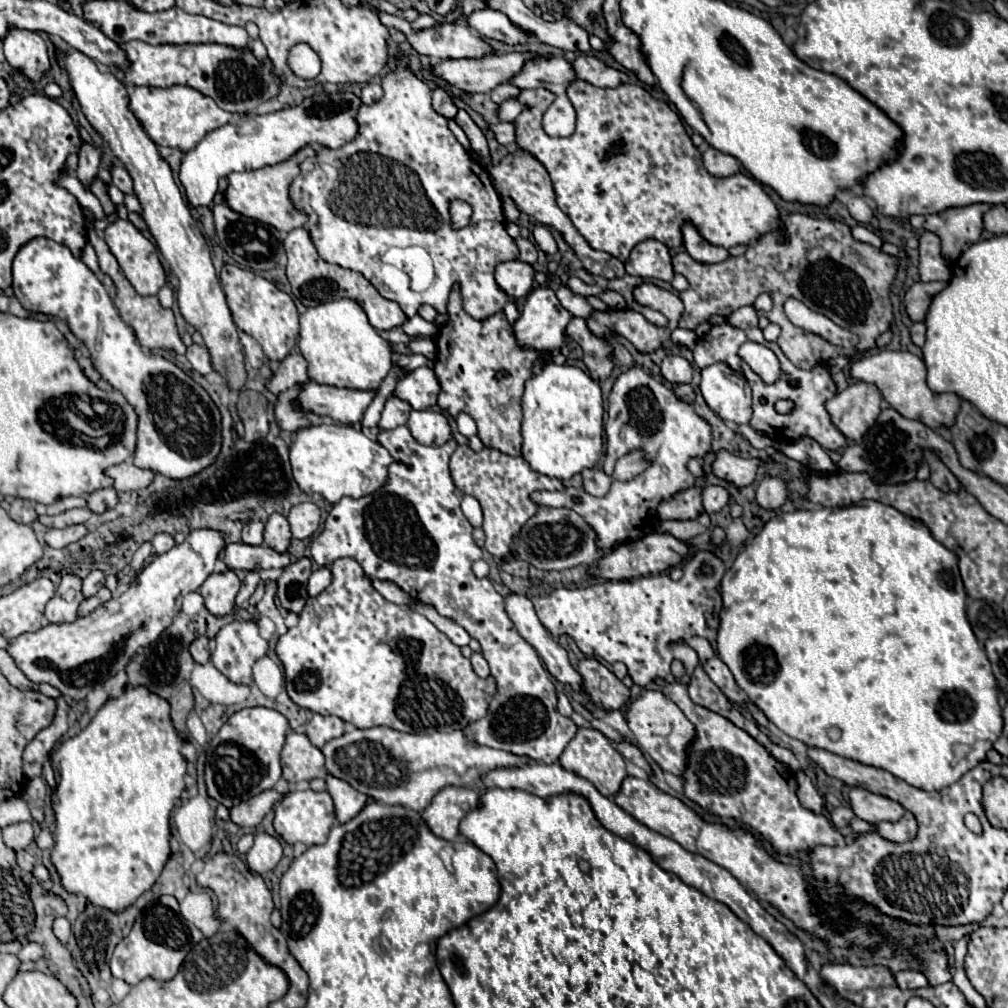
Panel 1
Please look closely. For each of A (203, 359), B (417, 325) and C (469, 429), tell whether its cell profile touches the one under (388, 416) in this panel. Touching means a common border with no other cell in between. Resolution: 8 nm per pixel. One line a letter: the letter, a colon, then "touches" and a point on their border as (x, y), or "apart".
A: apart
B: apart
C: apart

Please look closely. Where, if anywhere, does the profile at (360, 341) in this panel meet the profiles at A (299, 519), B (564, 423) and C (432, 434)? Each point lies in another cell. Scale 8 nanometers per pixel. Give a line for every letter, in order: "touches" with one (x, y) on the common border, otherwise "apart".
A: apart
B: apart
C: apart

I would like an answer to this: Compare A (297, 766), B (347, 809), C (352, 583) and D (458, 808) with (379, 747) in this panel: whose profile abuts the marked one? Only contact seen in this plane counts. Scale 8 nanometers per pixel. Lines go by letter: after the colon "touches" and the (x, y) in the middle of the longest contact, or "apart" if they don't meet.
A: touches (324, 760)
B: touches (349, 785)
C: touches (412, 733)
D: touches (444, 787)

